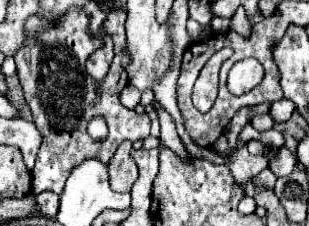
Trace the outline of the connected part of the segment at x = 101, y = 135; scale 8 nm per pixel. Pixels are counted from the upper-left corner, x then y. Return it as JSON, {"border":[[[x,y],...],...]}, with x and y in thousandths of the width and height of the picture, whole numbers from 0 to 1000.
{"border":[[[301,513],[294,540],[282,549],[282,593],[307,619],[307,628],[333,628],[346,611],[346,549],[333,531],[333,513]]]}

